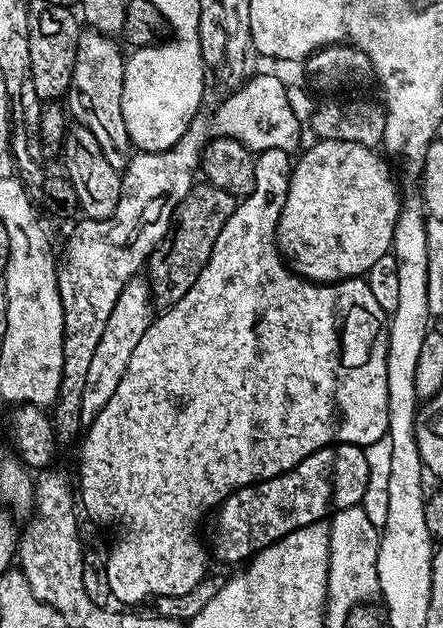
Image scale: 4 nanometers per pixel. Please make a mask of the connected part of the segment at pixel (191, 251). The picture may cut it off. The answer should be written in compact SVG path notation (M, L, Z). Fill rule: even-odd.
M206 180L192 186L180 202L174 203L169 229L155 245L145 263L145 274L156 299L164 298L164 303L170 304L181 300L181 296L189 292L189 288L205 268L213 252L213 244L221 228L225 228L225 220L229 220L236 205L236 195L225 192L225 188L212 186Z

